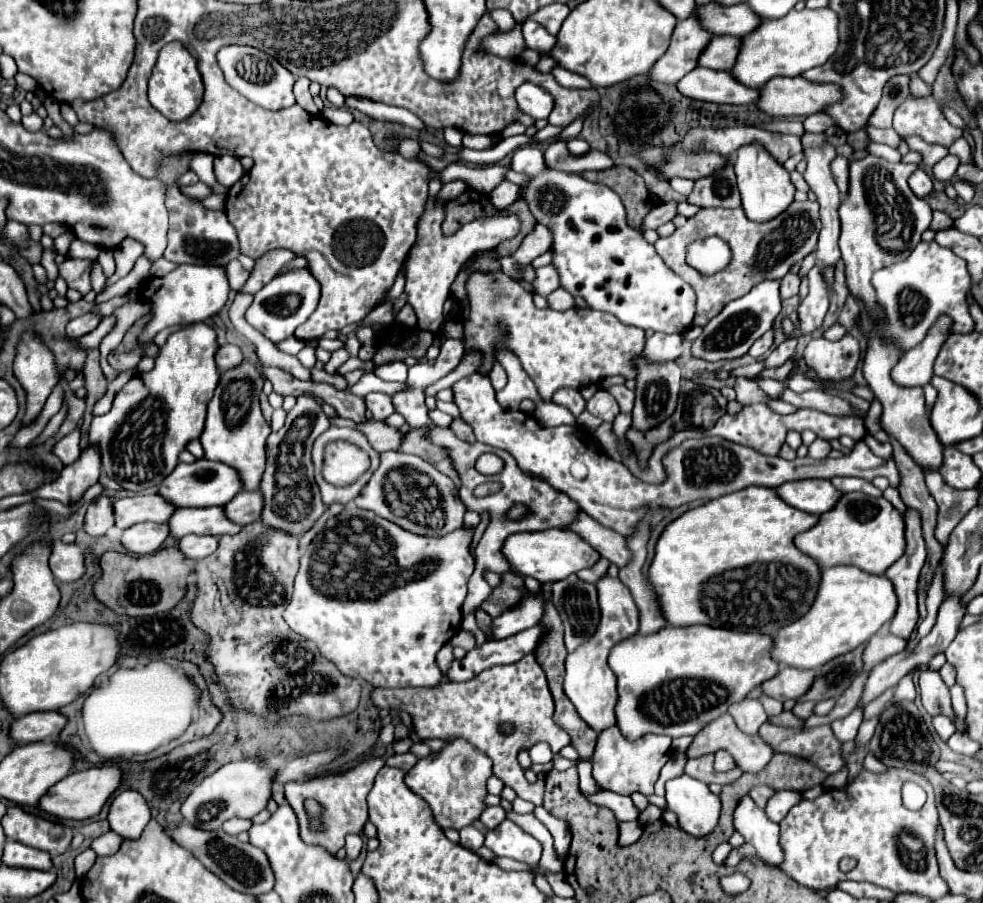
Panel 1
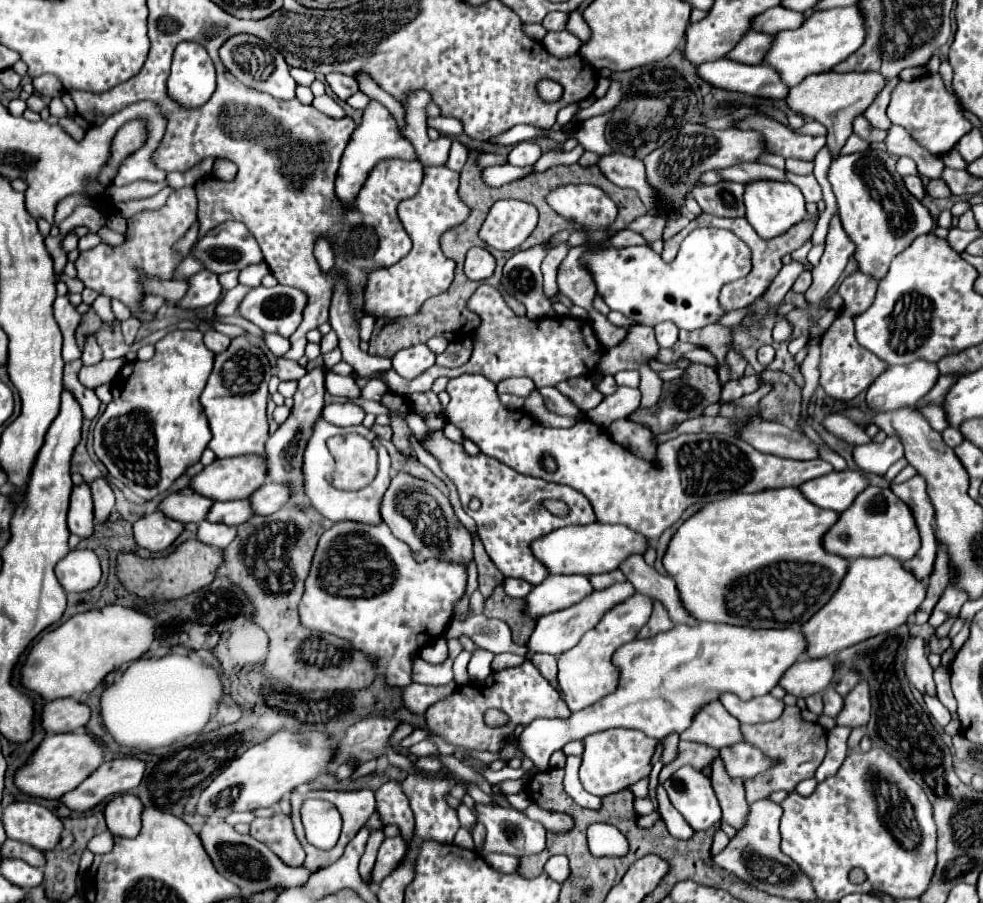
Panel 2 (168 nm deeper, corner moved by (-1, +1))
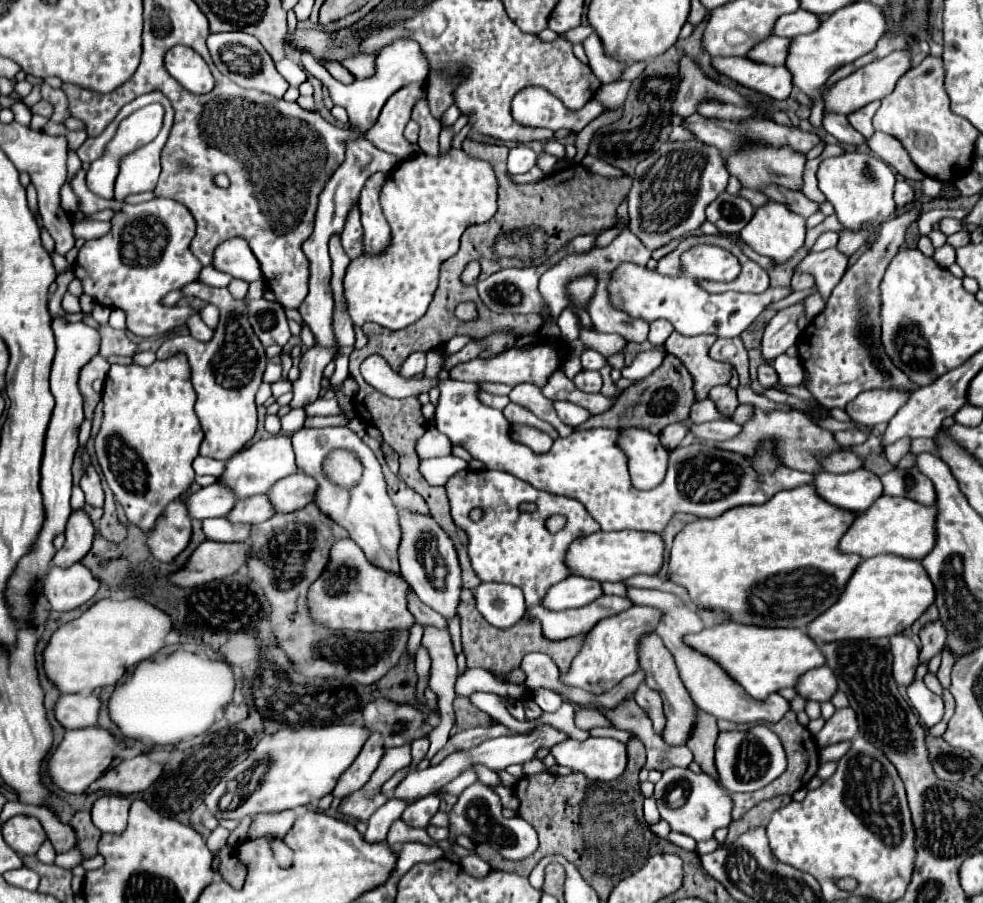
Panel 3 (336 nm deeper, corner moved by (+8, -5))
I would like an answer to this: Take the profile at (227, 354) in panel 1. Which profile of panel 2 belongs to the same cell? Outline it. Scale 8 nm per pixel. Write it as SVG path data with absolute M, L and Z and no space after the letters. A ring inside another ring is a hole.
M217 330L205 332L205 346L207 346L213 354L225 352L225 350L229 348L229 344L231 344L231 338L225 336L225 334L221 334L221 332L217 332Z

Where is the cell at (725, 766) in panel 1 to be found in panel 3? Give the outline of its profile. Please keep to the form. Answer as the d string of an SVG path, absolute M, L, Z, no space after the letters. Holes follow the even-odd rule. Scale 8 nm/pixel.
M756 724L748 730L720 732L714 750L718 780L728 792L760 790L774 782L786 770L786 754L780 744L780 738L766 724Z

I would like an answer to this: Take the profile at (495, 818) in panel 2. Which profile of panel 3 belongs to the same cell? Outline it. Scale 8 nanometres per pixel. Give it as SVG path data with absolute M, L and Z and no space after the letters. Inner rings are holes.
M474 782L458 796L458 802L448 812L448 822L450 822L448 824L448 830L450 830L448 842L450 844L456 844L458 836L470 836L470 838L474 838L474 842L490 844L506 860L522 860L538 848L536 830L522 818L504 818L498 794L482 782Z

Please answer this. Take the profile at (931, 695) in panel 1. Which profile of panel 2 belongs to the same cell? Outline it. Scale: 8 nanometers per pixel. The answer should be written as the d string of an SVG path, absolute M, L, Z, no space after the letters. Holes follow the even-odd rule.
M911 638L907 644L907 658L905 658L905 674L911 684L927 696L937 696L937 686L933 680L933 668L927 662L925 642L921 638Z

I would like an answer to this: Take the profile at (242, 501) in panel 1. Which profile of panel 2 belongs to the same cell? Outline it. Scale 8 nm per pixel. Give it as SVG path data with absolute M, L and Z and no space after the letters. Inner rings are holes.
M267 482L267 484L263 484L263 488L257 488L251 494L251 498L249 498L251 510L257 516L267 516L267 514L283 508L287 504L289 496L291 496L291 492L287 492L287 488Z

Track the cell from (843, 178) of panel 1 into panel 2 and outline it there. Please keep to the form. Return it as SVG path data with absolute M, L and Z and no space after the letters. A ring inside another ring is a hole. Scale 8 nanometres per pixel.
M823 72L823 74L811 74L803 78L797 86L793 86L785 98L787 108L813 118L827 126L827 146L831 150L831 158L837 160L841 156L841 148L845 146L847 138L853 132L853 120L865 112L865 108L873 102L873 98L879 94L879 90L885 86L883 76L871 74L871 72L849 72L849 74L837 74L837 72Z

